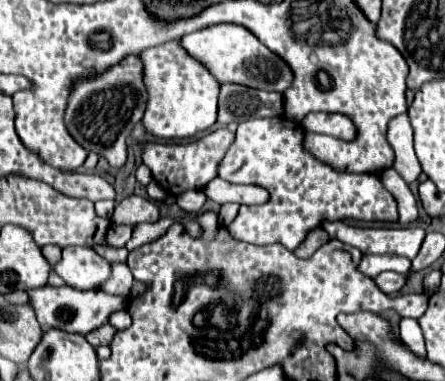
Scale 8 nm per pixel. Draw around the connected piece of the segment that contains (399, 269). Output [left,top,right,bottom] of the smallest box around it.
[359,255,411,279]

